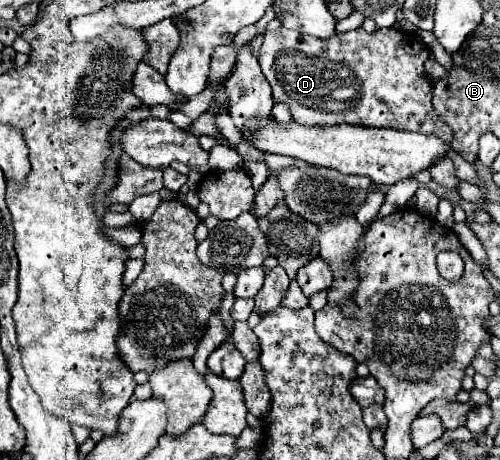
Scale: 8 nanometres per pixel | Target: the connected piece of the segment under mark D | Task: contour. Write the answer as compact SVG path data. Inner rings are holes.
M280 27L280 29L268 31L268 33L264 35L264 43L262 43L262 49L260 49L260 67L262 67L262 73L264 73L264 77L268 79L268 83L270 83L270 87L272 87L274 97L290 107L292 117L294 117L296 123L302 123L302 125L318 125L318 127L348 123L348 125L362 125L362 127L410 129L410 131L430 133L430 135L442 137L442 141L450 143L450 141L452 141L452 129L434 113L434 107L432 107L432 79L430 79L430 77L426 75L426 71L424 71L424 63L426 63L428 57L430 57L430 51L428 51L426 45L420 41L420 37L416 37L414 33L412 33L412 35L400 33L398 29L392 29L392 27L390 27L390 29L376 29L374 33L366 33L362 27L358 27L358 29L354 29L354 31L336 33L334 37L328 37L328 39L318 39L318 37L312 37L312 35L304 35L304 33L300 33L300 31L292 31L292 29Z

